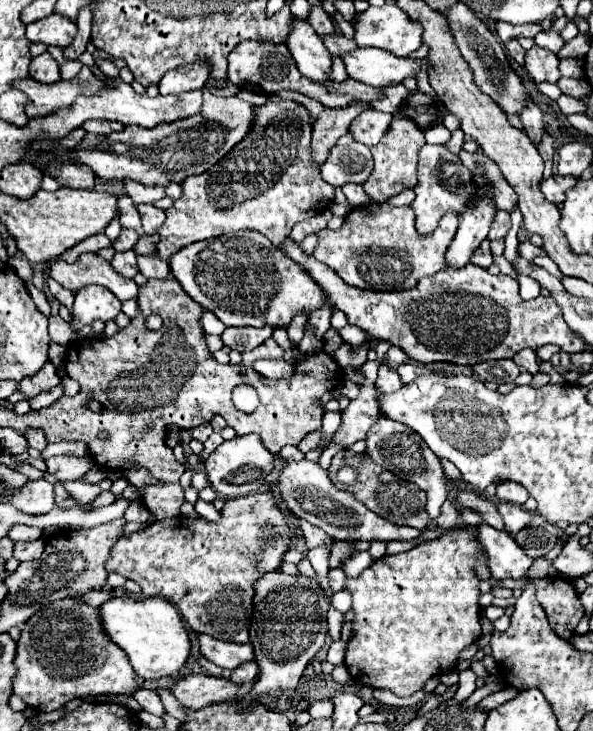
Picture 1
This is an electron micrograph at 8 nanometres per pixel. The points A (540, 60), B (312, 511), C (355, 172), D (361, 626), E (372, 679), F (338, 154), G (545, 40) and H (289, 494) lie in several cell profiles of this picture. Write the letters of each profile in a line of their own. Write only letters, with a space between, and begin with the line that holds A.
A
B H
C F
D E
G

